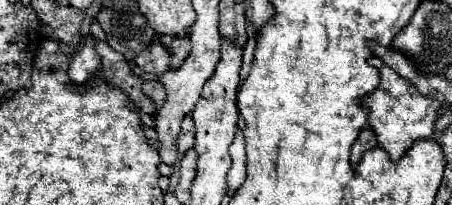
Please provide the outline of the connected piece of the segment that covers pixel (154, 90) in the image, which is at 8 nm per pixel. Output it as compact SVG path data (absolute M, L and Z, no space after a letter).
M144 81L144 93L156 103L156 107L160 109L162 105L164 105L164 97L166 97L166 93L164 93L164 87L162 87L162 83L160 81Z

